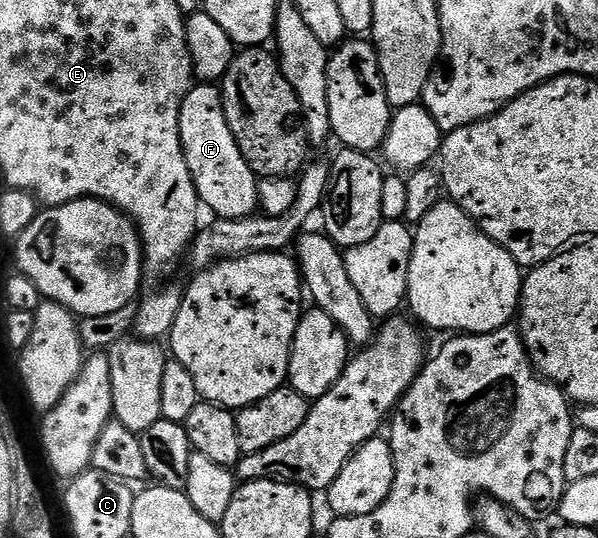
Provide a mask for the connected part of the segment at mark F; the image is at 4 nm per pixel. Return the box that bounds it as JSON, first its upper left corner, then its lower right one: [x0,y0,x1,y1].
[180,83,260,221]

